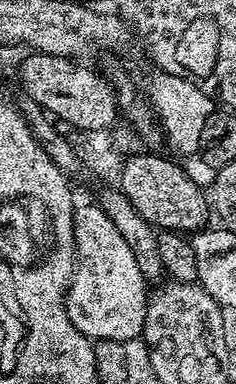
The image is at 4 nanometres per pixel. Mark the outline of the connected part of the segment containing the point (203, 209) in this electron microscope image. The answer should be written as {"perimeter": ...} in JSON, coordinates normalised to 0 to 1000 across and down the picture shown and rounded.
{"perimeter":[[[581,398],[568,409],[534,406],[504,490],[521,508],[555,523],[559,539],[572,539],[589,560],[665,602],[725,596],[742,607],[814,612],[873,594],[881,576],[869,573],[894,565],[894,526],[873,495],[856,484],[847,492],[742,422],[712,419],[708,411],[678,409],[665,398]]]}

